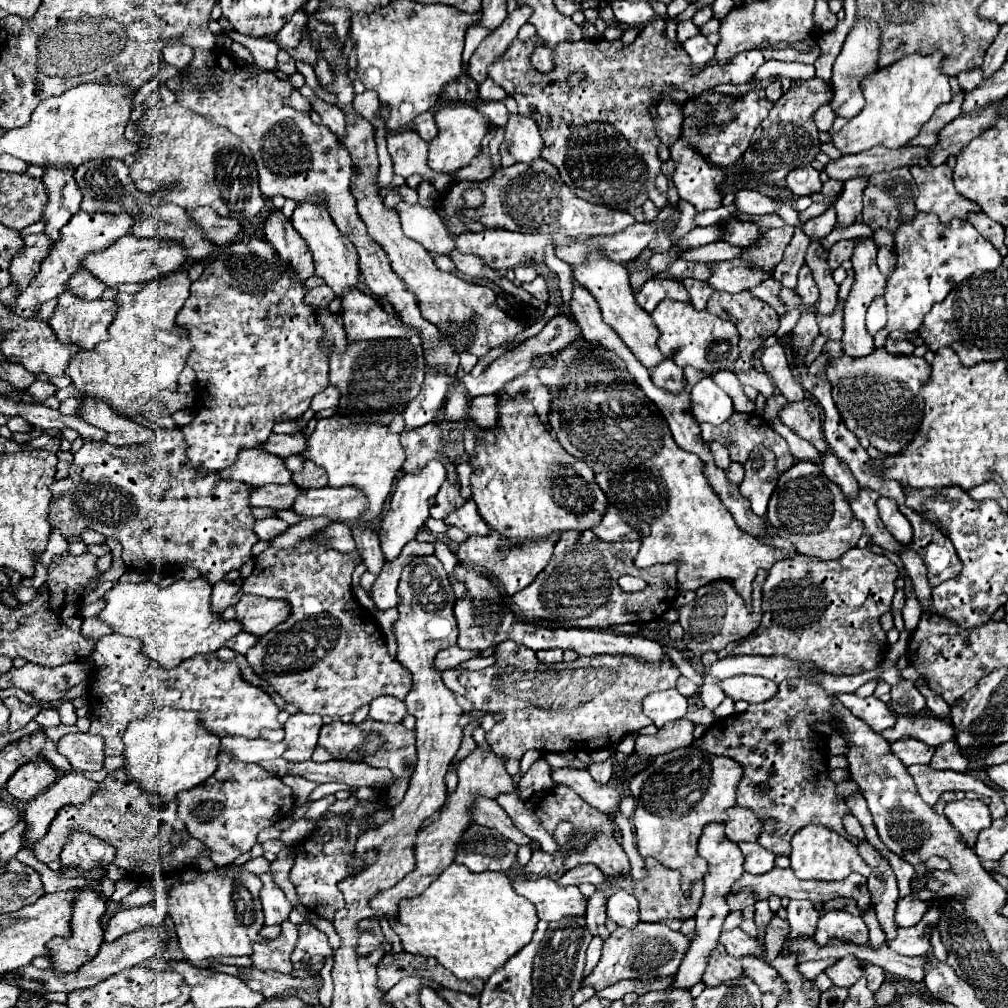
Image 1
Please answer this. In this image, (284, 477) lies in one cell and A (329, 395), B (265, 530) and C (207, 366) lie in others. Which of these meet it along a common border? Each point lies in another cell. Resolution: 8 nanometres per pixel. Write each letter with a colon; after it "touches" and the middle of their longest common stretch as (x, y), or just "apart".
A: apart
B: apart
C: touches (237, 455)

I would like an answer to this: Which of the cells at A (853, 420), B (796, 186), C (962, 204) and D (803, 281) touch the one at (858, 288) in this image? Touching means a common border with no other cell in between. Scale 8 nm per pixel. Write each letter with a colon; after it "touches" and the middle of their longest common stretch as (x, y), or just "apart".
A: touches (859, 357)
B: apart
C: apart
D: apart

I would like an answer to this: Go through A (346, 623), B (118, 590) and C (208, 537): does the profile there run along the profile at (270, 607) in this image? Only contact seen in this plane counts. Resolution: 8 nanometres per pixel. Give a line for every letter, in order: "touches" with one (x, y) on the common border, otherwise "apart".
A: touches (272, 598)
B: touches (240, 623)
C: apart

